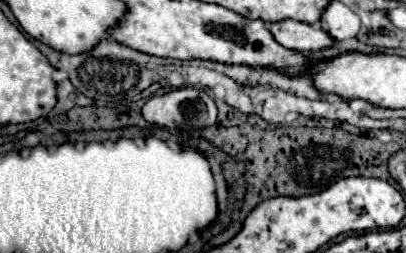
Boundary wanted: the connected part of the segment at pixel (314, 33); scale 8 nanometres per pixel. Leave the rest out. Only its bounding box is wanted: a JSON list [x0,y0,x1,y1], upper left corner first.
[267,19,333,53]

